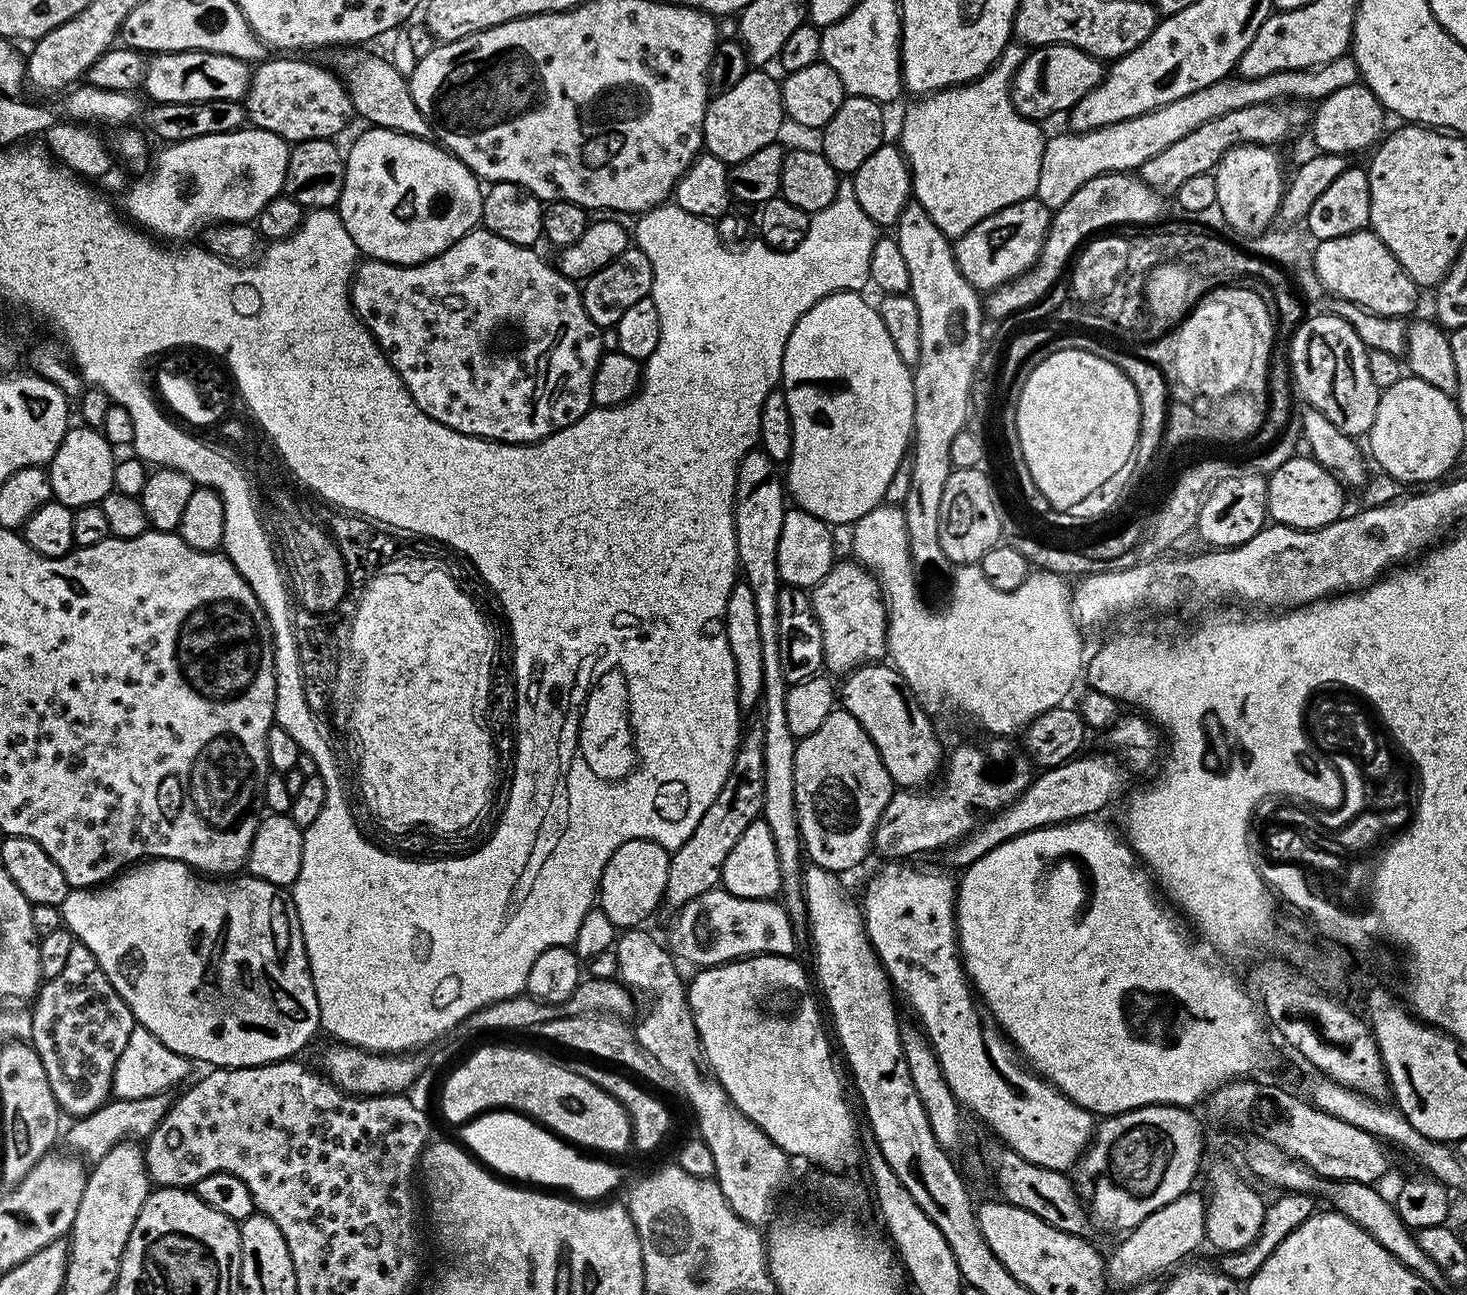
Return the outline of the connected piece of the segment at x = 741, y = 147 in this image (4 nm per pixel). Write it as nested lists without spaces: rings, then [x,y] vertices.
[[[764,70],[745,71],[744,77],[734,86],[717,91],[704,110],[705,151],[728,165],[744,161],[764,146],[777,143],[776,135],[786,124],[784,107],[781,104],[780,84]]]

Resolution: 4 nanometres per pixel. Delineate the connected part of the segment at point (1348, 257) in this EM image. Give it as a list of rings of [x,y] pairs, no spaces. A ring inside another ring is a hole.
[[[1365,230],[1346,234],[1342,238],[1319,241],[1315,247],[1316,273],[1331,295],[1354,302],[1379,316],[1408,318],[1413,315],[1418,285],[1408,277],[1406,270],[1402,270],[1394,254],[1390,254],[1375,232]]]

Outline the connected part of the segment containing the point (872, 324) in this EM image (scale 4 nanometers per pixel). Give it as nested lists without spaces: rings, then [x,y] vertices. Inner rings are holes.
[[[835,292],[822,298],[794,326],[790,338],[786,342],[786,350],[782,354],[782,370],[780,371],[780,384],[786,398],[786,406],[790,406],[792,419],[792,457],[786,465],[786,488],[797,505],[805,508],[820,520],[826,521],[830,526],[845,524],[851,526],[858,518],[865,516],[870,510],[880,507],[885,499],[887,486],[894,478],[898,464],[906,459],[910,448],[910,441],[914,436],[912,423],[912,372],[906,370],[902,358],[898,358],[898,350],[894,350],[894,342],[890,342],[890,334],[886,334],[886,326],[882,326],[882,318],[875,307],[872,308],[863,300],[860,292]]]

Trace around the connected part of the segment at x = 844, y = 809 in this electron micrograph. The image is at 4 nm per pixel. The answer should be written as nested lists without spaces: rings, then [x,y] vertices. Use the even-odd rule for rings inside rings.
[[[834,710],[814,730],[796,745],[794,754],[794,794],[796,795],[796,821],[800,824],[800,843],[813,865],[835,874],[856,868],[873,851],[872,835],[890,802],[894,785],[874,742],[862,730],[858,718],[849,712]]]

